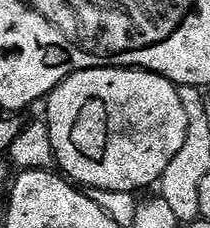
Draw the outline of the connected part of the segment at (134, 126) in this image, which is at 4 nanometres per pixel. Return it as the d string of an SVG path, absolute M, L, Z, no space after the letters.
M83 69L80 73L73 73L64 79L51 93L51 96L46 98L46 105L45 124L49 127L58 168L63 168L62 172L76 186L86 187L88 190L104 189L105 191L125 191L126 193L138 194L139 189L147 189L151 184L154 186L160 180L166 168L169 167L169 163L176 158L177 151L181 151L185 144L187 123L178 88L172 81L165 79L159 73L148 73L145 69Z

